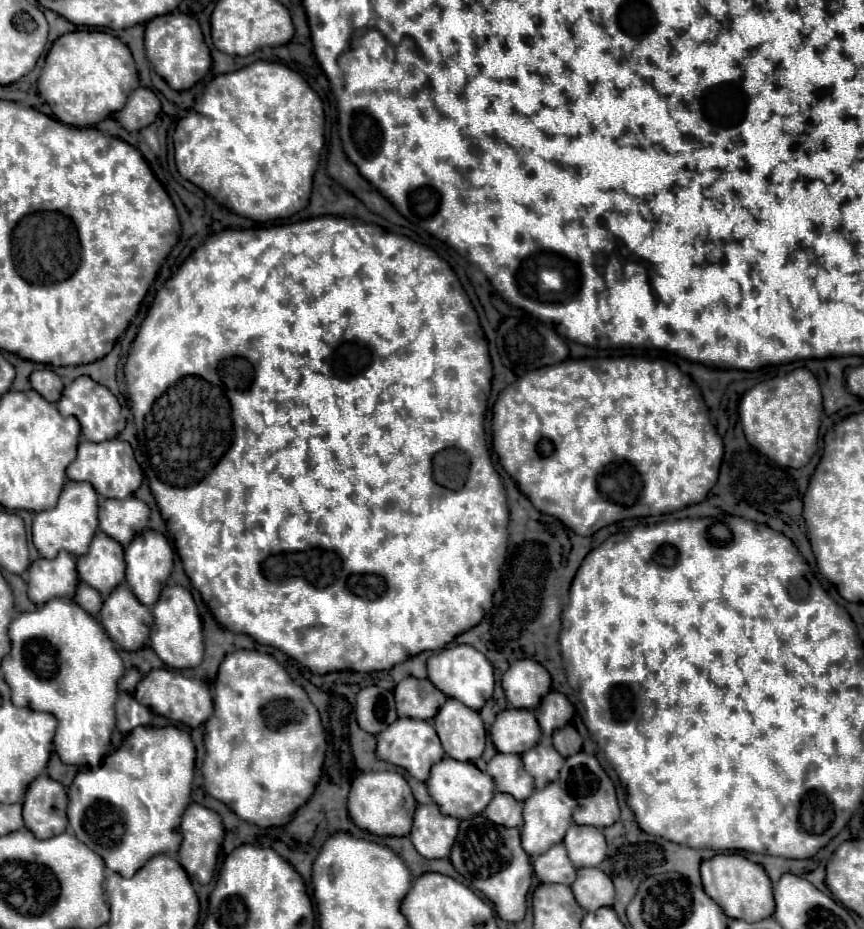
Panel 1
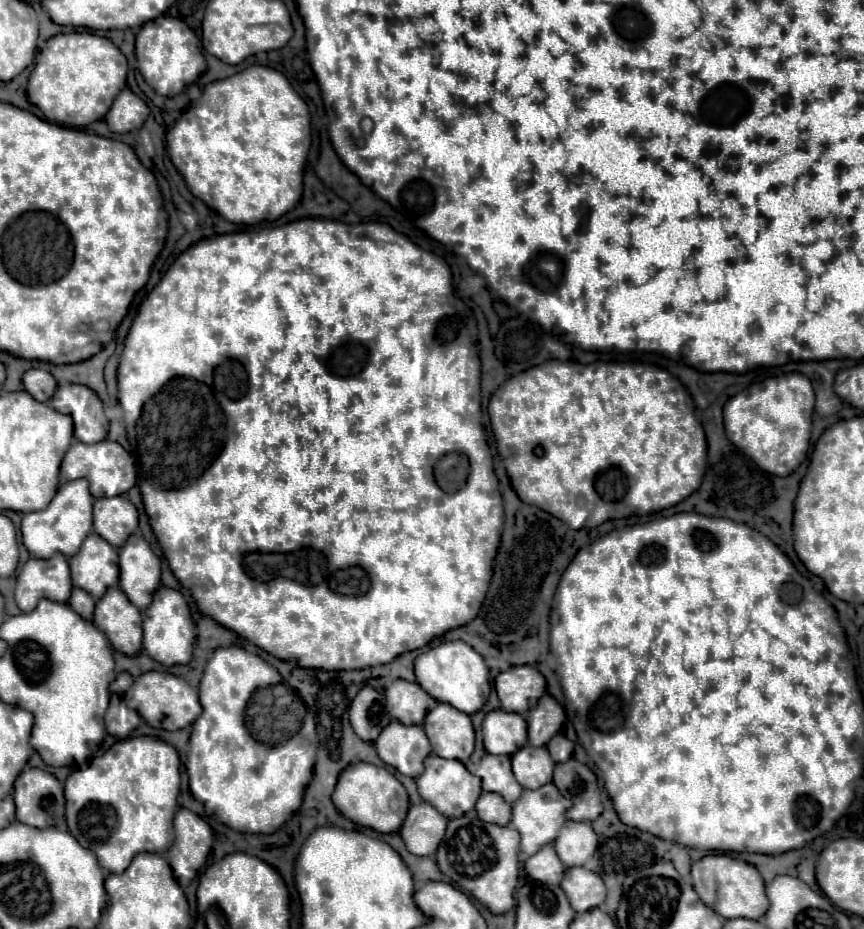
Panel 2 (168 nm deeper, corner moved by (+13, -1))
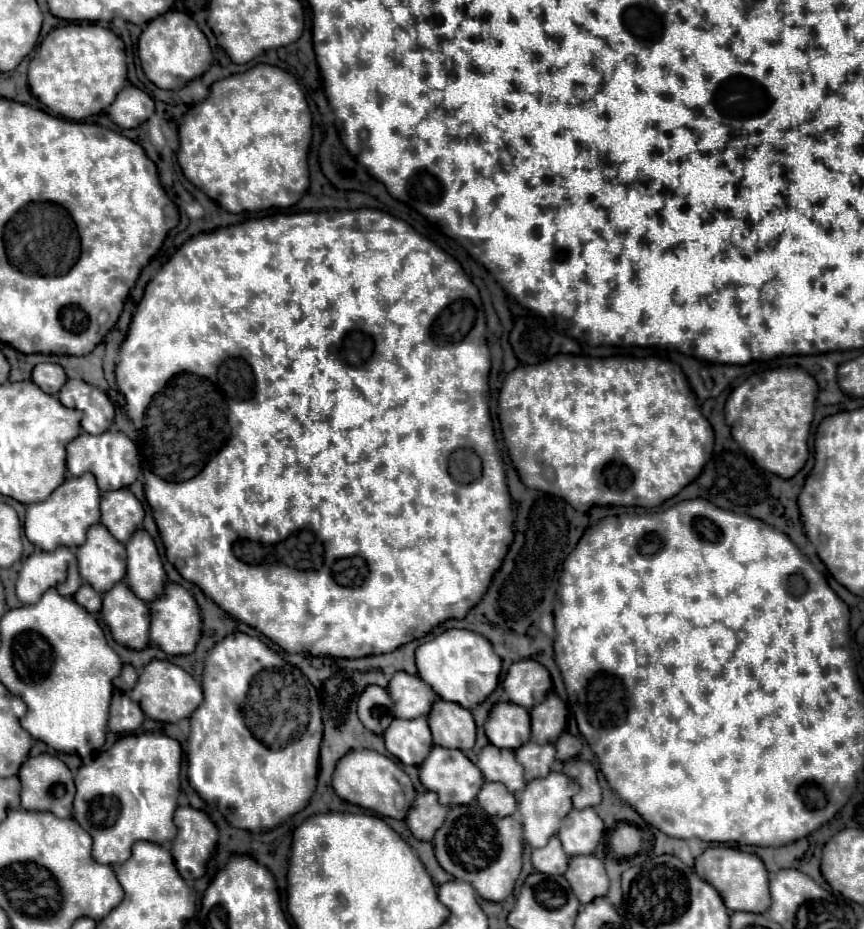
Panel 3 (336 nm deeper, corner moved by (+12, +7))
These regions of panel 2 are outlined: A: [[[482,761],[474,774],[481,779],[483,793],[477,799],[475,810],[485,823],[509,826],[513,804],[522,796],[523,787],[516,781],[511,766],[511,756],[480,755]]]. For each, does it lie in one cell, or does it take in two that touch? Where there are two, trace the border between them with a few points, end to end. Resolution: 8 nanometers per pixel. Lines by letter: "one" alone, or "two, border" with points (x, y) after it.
A: two, border (483, 792), (492, 791), (498, 793), (510, 804)

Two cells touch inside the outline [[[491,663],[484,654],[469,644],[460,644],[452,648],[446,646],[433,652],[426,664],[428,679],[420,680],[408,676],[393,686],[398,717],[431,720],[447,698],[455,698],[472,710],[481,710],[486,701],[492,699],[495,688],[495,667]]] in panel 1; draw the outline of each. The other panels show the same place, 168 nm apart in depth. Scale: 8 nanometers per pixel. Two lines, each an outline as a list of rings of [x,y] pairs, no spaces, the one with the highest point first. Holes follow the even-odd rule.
[[[469,644],[444,647],[433,652],[427,660],[426,670],[428,680],[448,698],[455,698],[458,702],[472,710],[481,710],[488,699],[492,699],[495,688],[495,675],[492,662],[484,654]]]
[[[413,676],[402,678],[392,689],[400,718],[431,720],[448,698],[428,679]]]

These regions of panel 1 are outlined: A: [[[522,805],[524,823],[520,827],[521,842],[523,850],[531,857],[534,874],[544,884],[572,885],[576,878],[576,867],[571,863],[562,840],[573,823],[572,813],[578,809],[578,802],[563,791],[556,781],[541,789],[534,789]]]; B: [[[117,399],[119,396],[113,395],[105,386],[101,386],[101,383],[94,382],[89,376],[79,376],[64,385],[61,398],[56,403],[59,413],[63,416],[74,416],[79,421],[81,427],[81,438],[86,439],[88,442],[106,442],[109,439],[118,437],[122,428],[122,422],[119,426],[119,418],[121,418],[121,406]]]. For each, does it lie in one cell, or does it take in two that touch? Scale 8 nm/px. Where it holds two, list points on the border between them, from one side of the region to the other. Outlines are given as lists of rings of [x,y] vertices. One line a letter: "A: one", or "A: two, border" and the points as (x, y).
A: two, border (561, 843), (557, 842), (543, 853), (531, 858)
B: one

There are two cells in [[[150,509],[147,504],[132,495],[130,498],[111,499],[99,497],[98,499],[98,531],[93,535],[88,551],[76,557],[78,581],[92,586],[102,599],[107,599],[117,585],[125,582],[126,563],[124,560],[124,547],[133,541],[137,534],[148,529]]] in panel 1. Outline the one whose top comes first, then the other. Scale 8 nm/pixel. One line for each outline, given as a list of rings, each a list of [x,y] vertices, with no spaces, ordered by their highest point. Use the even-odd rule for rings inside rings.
[[[134,495],[124,499],[98,499],[98,529],[121,546],[127,547],[137,534],[148,529],[149,518],[147,504]]]
[[[98,530],[88,551],[76,557],[78,581],[92,586],[102,599],[107,599],[117,585],[125,582],[124,546]]]

